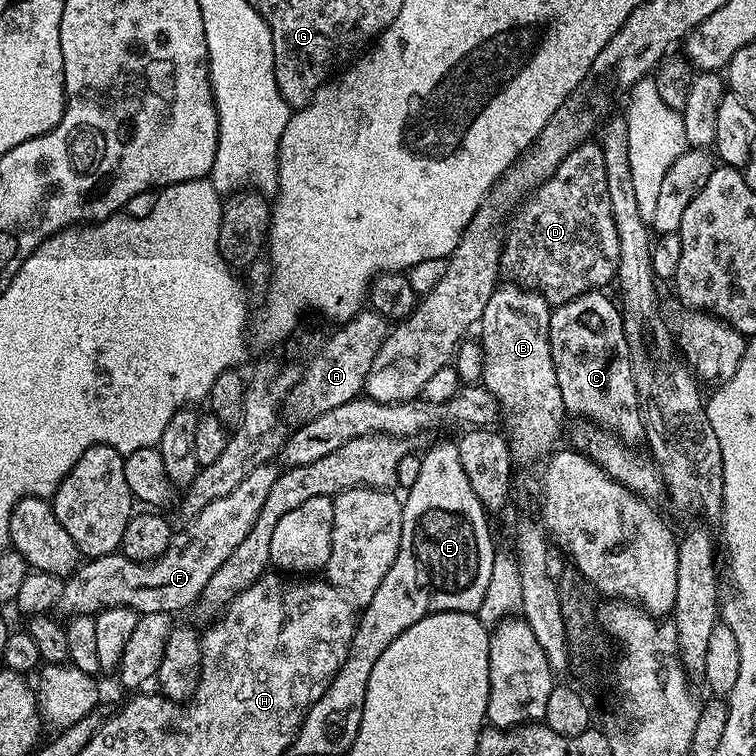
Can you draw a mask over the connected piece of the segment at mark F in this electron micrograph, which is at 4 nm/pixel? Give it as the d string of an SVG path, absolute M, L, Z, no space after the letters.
M273 463L260 464L250 472L226 498L218 498L218 502L210 502L202 514L198 514L194 519L187 521L183 526L184 529L177 531L173 535L170 546L162 553L157 560L143 561L131 560L126 558L119 551L110 553L108 556L98 556L81 563L71 576L64 580L64 593L60 599L59 611L65 612L65 617L71 618L76 616L92 616L102 608L133 608L135 612L141 614L158 614L166 612L177 614L183 608L191 609L196 601L200 599L202 590L206 582L238 550L238 542L250 534L250 526L254 526L257 521L258 513L262 510L262 505L266 502L266 497L270 494L270 489L274 486L279 476L279 469L273 467Z

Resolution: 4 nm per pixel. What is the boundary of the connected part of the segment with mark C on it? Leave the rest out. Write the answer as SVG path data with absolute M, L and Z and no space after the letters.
M604 290L583 292L578 298L551 309L550 354L565 413L589 416L595 427L611 432L625 445L636 446L632 444L640 444L645 437L632 373L632 354L623 332L621 305L606 293Z

